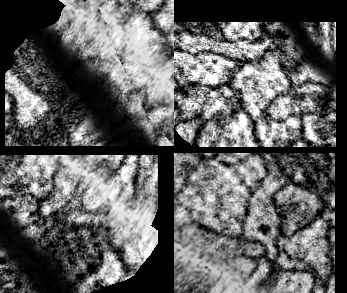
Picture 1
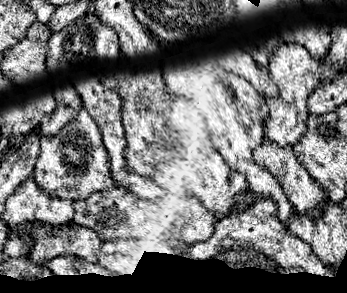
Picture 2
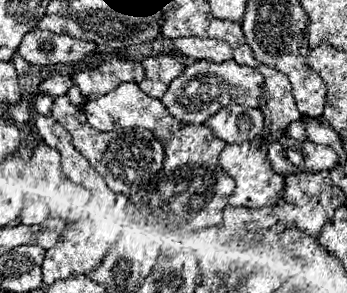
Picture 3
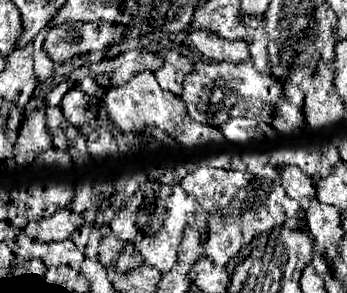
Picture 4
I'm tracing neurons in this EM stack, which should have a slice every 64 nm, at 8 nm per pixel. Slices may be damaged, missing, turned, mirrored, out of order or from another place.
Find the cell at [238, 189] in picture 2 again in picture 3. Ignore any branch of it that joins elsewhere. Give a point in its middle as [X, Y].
[190, 193]

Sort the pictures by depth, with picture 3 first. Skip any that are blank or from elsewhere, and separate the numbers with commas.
3, 4, 1, 2

